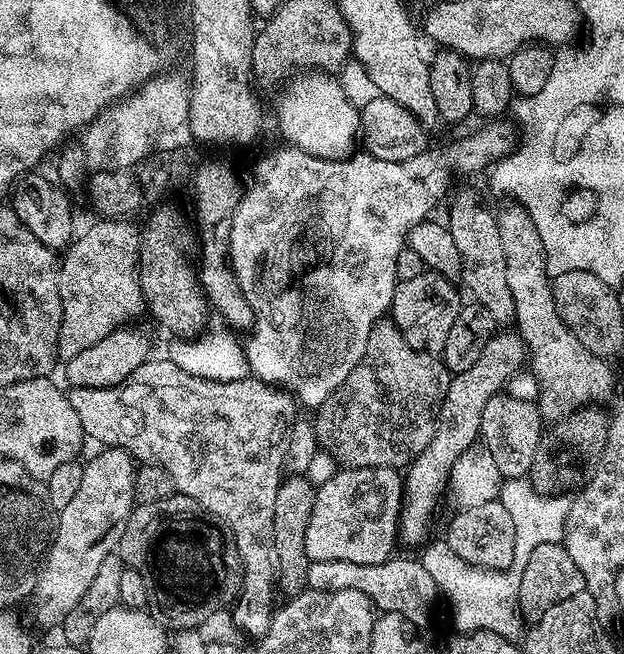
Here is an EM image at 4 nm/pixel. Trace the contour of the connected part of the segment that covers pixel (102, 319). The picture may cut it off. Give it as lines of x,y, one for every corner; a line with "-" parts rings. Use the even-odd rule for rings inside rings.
100,218
88,225
73,239
72,243
68,245
66,251
63,253
60,260
60,297
62,298
62,326
58,334
58,346
56,347
59,359
61,361
68,361
74,358
74,354
82,354
82,350
94,346
94,342
102,342
102,338
109,336
111,332
123,329
136,315
141,311
145,311
146,305
144,303
144,292
140,288
140,246
142,243
141,229
136,229
132,225
133,221
128,218

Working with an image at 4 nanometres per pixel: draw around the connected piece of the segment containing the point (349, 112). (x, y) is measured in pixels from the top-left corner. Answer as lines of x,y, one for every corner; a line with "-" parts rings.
308,70
305,76
292,80
288,89
280,96
276,104
276,116
280,119
280,132
285,136
287,143
293,148
302,150
311,156
323,160
346,160
357,151
360,131
360,114
357,105
344,93
339,79
324,70

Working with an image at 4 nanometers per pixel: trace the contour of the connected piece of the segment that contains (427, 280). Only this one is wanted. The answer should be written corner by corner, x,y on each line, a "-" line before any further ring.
425,270
418,278
399,281
394,290
394,298
390,309
390,319
402,330
402,338
414,346
419,352
443,353
446,338
454,327
454,318
458,318
462,307
462,299
456,293
457,285
445,276

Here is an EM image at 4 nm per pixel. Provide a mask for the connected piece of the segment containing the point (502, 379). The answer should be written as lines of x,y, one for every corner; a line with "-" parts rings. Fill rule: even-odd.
512,330
501,331
492,337
486,350
482,350
482,358
478,358
478,362
474,362
470,370
462,370
453,375
440,407
440,416
436,420
434,438
430,438
430,446
426,446
426,450
422,450
422,454
418,454
418,458
414,458
408,465
403,477
404,503
400,509
398,529
401,545
423,545
429,539
428,531
431,530
432,519
440,508
440,499
449,491
454,462
458,461
458,456
463,451
481,439
480,423
482,410
486,410
486,402
490,402
490,398
494,398
507,385
514,373
525,367
524,341
515,331
508,331

